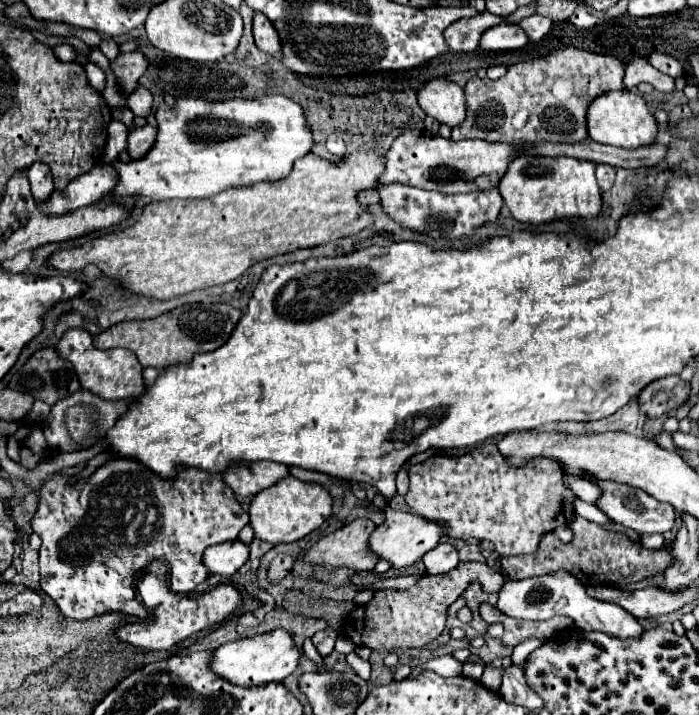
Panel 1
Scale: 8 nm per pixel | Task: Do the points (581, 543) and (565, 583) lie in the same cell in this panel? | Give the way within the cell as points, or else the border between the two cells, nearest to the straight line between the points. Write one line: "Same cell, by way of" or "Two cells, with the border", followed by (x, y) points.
Two cells, with the border (507, 580), (517, 581), (556, 573), (556, 571), (565, 571), (579, 579), (582, 585), (585, 586)

